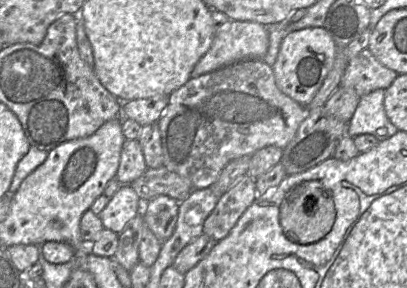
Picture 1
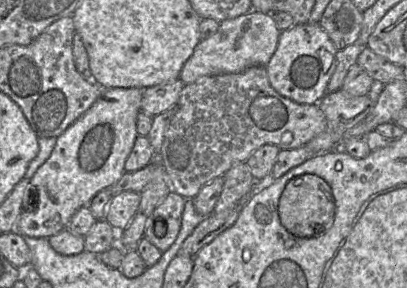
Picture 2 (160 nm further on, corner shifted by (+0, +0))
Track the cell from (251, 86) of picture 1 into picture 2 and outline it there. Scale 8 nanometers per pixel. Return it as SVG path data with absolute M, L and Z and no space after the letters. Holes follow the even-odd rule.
M260 65L252 66L238 73L222 73L203 76L193 83L185 84L177 102L177 112L165 130L163 144L159 154L156 156L156 159L159 160L165 169L172 191L183 196L185 199L192 199L199 193L200 189L205 184L209 183L217 177L223 176L234 165L241 162L246 162L251 154L263 145L276 145L280 150L296 149L304 146L308 141L323 132L325 127L326 119L318 104L299 104L287 97L280 95L271 86L266 67Z

